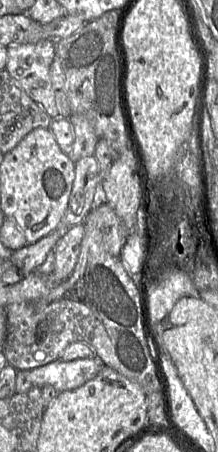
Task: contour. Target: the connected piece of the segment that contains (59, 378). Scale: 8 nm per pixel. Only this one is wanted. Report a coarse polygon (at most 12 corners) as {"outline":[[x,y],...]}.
{"outline":[[97,355],[28,370],[34,386],[82,386],[104,366]]}

